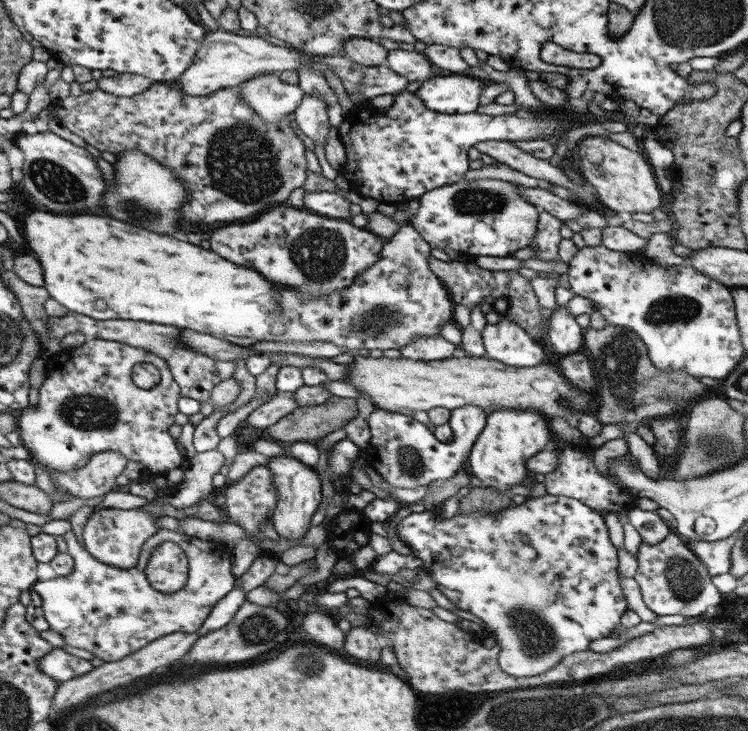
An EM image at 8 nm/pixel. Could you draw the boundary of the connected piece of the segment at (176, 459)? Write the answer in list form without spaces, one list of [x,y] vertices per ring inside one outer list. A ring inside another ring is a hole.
[[[85,339],[78,348],[70,348],[69,354],[59,356],[51,369],[47,370],[45,380],[38,388],[37,405],[16,412],[15,430],[21,437],[21,445],[30,452],[29,460],[35,458],[45,468],[58,471],[82,467],[91,453],[119,452],[127,460],[142,464],[144,478],[154,484],[156,494],[165,499],[182,486],[184,472],[190,465],[177,452],[175,439],[169,433],[180,397],[179,388],[171,375],[168,364],[152,352],[107,339]],[[137,363],[152,364],[160,372],[160,380],[155,387],[142,390],[131,382],[130,372]]]

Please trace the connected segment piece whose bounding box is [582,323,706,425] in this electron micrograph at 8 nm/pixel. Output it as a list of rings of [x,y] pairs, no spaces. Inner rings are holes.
[[[605,324],[602,329],[582,331],[583,350],[593,362],[594,378],[599,383],[600,409],[593,415],[602,424],[613,424],[618,421],[629,422],[632,419],[633,409],[647,402],[654,402],[658,398],[670,396],[675,403],[701,394],[706,388],[695,378],[687,375],[683,370],[667,372],[658,369],[648,357],[646,346],[633,332],[621,327]]]

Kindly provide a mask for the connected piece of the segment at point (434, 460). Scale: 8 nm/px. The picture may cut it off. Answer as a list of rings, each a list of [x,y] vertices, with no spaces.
[[[463,405],[450,410],[447,424],[452,430],[449,442],[439,442],[428,428],[413,419],[411,415],[384,411],[379,408],[366,418],[370,439],[365,451],[364,462],[374,468],[391,486],[415,488],[429,484],[432,480],[445,480],[453,476],[457,468],[465,468],[463,458],[470,453],[471,445],[481,432],[486,421],[483,409],[473,405]]]

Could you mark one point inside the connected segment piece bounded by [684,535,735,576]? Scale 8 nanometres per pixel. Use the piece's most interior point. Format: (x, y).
(715, 555)

